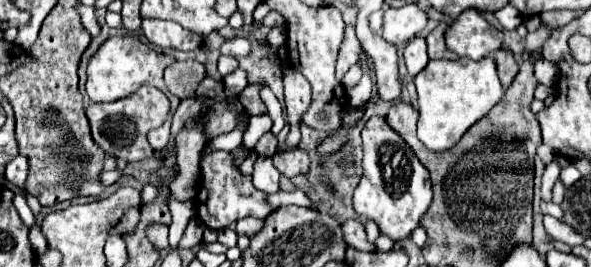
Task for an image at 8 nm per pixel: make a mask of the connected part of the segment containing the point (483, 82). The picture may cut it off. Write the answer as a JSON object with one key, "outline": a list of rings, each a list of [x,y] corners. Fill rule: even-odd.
{"outline":[[[459,57],[455,61],[429,61],[427,67],[415,77],[415,87],[419,107],[417,136],[431,151],[451,149],[463,137],[463,133],[483,115],[487,115],[489,109],[505,95],[493,57],[483,57],[479,61],[469,57]]]}

